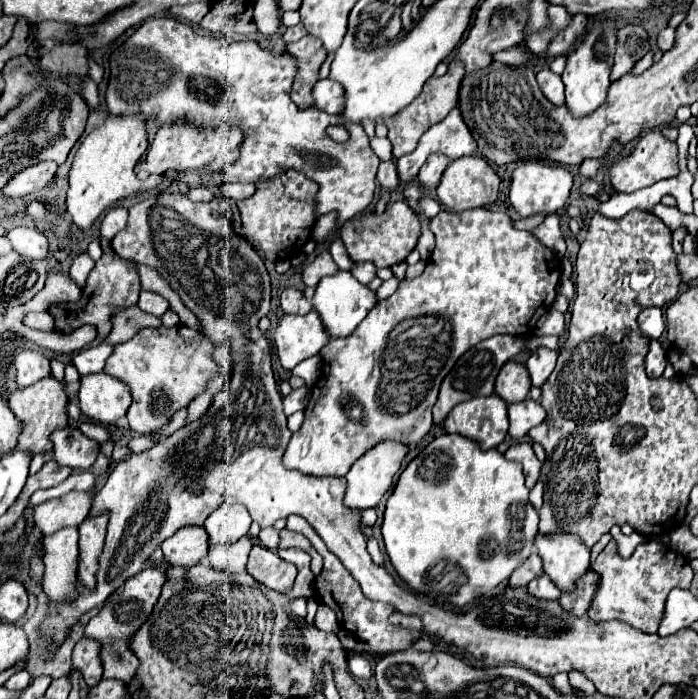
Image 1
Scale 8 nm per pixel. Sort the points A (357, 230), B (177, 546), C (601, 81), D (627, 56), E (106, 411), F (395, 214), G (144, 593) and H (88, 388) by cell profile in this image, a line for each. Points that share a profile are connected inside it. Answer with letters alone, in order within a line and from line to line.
A F
B
C
D
E H
G

